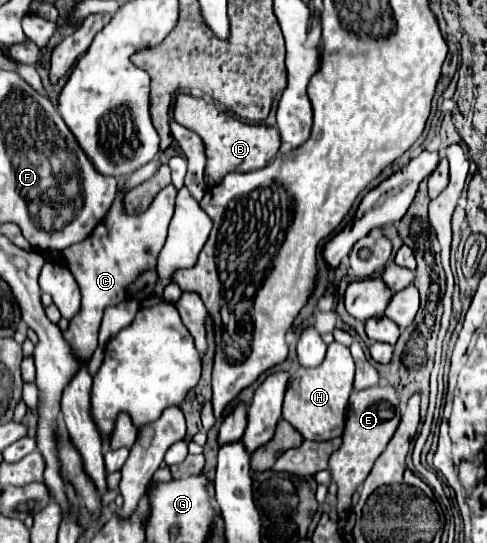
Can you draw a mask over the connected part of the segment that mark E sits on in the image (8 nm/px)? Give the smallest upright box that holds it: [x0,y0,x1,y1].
[328,386,400,518]

